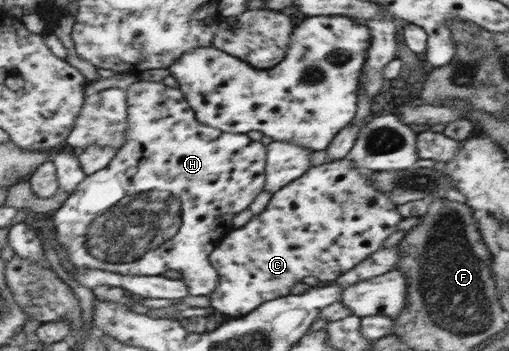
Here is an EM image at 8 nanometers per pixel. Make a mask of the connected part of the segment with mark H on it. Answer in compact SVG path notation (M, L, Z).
M138 81L128 89L129 111L131 111L131 127L128 131L128 145L118 152L118 157L111 162L109 167L88 175L74 192L53 215L56 239L67 249L71 263L76 267L85 269L103 269L123 275L158 276L167 271L182 273L182 280L189 289L191 296L209 296L213 294L222 280L221 274L216 271L216 266L211 260L213 251L220 246L228 235L237 229L237 215L241 211L249 211L249 207L267 185L268 148L258 141L251 140L247 134L237 132L224 132L214 127L207 127L195 119L192 106L189 107L187 96L180 89L173 89L162 82Z

